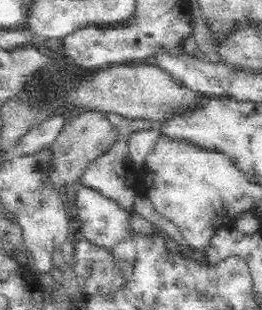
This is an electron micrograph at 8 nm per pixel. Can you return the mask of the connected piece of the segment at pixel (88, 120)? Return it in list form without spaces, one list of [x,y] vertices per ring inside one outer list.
[[[100,107],[84,109],[78,116],[67,119],[57,138],[50,145],[53,152],[53,179],[62,185],[78,180],[90,160],[110,149],[118,138],[119,130],[108,120],[108,114]]]

